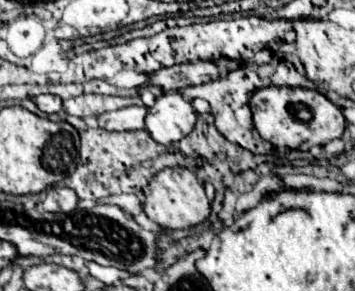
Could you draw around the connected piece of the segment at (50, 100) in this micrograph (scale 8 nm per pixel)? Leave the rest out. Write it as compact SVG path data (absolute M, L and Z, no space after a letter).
M38 94L32 100L46 114L52 114L52 112L60 112L62 110L62 100L58 96L54 96L54 94Z

